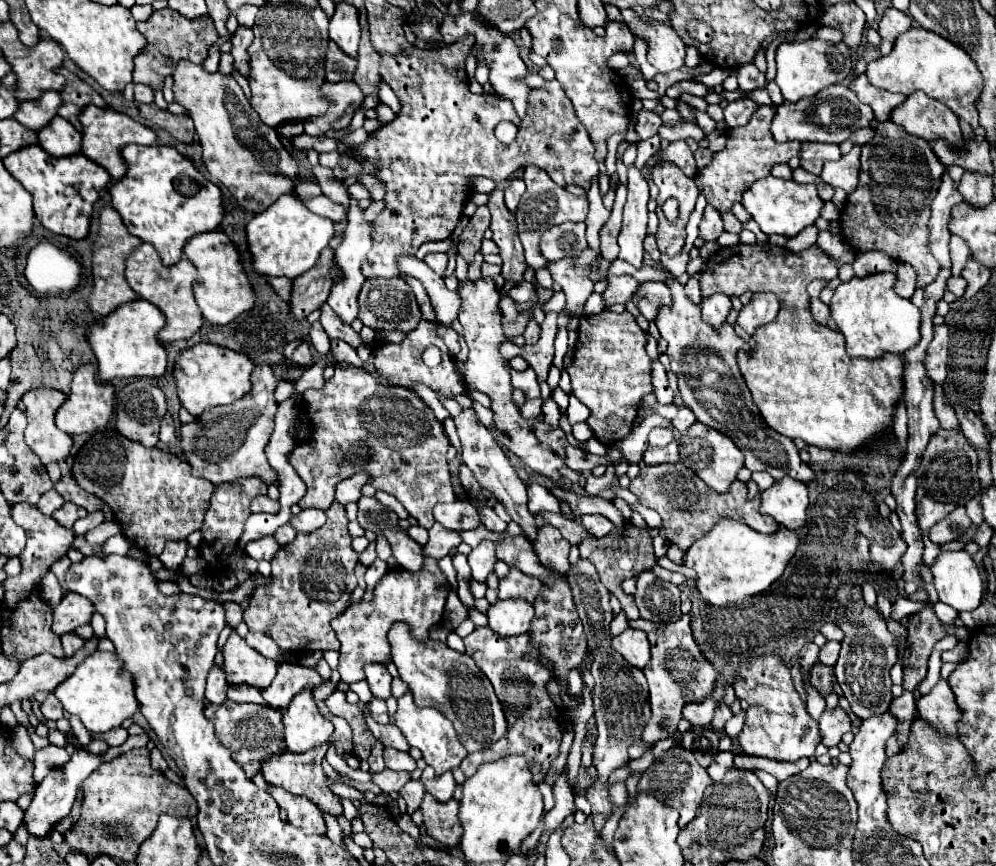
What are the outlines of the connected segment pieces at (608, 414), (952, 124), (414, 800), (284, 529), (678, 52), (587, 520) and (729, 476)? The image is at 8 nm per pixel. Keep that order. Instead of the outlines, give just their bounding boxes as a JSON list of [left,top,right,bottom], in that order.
[[566,311,654,447],[890,93,962,143],[400,779,424,815],[276,523,298,545],[622,9,684,73],[582,515,614,537],[678,421,744,493]]

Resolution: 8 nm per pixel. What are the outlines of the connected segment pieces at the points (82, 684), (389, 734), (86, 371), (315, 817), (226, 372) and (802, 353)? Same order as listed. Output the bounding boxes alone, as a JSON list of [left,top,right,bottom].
[[54,651,138,733],[364,709,410,751],[56,363,114,435],[266,785,326,833],[174,343,256,417],[700,243,904,453]]

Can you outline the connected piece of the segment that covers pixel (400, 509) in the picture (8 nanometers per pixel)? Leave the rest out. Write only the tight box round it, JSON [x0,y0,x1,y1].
[374,490,408,519]

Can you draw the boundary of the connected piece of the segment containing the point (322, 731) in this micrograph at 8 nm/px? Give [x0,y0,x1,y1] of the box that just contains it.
[284,689,334,753]

